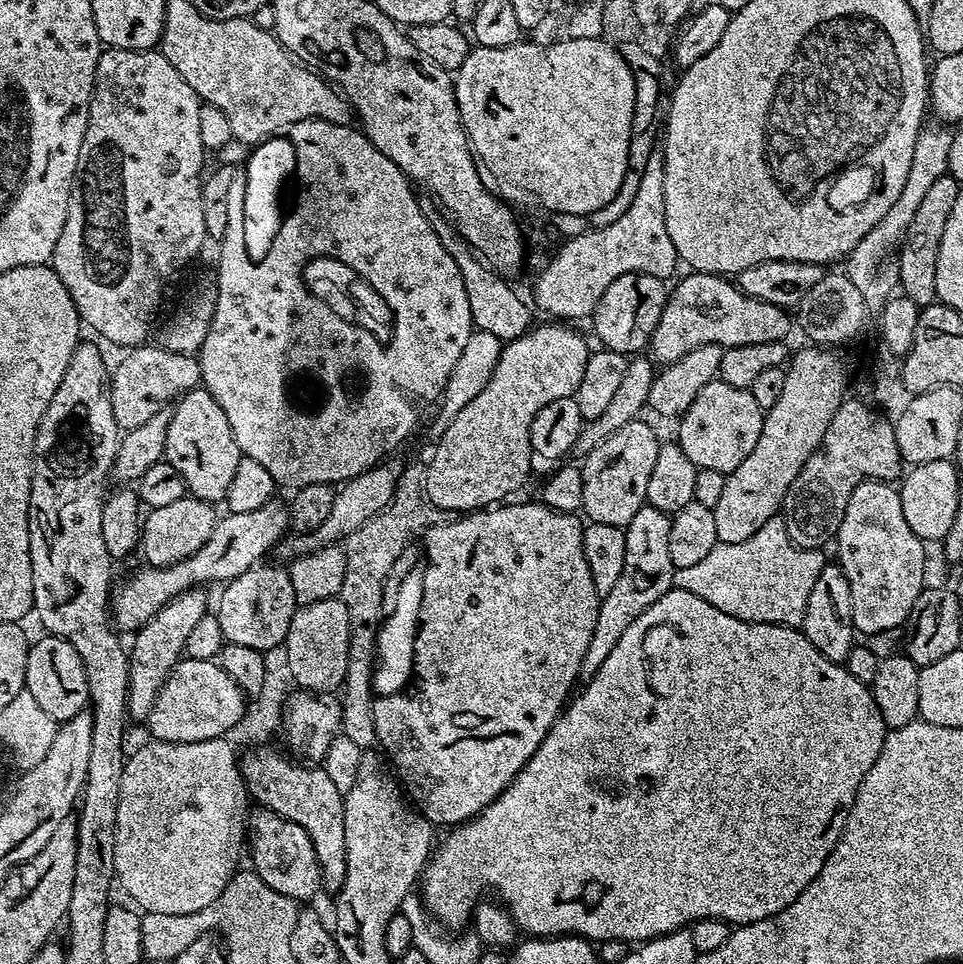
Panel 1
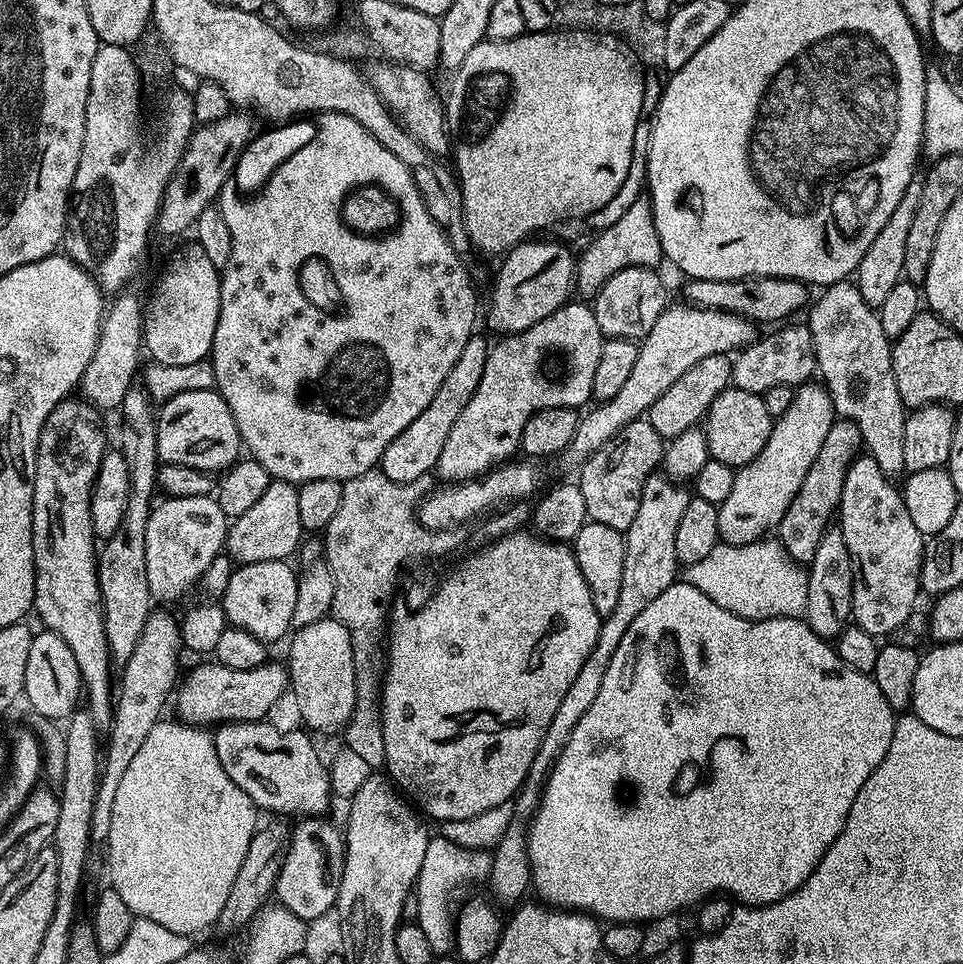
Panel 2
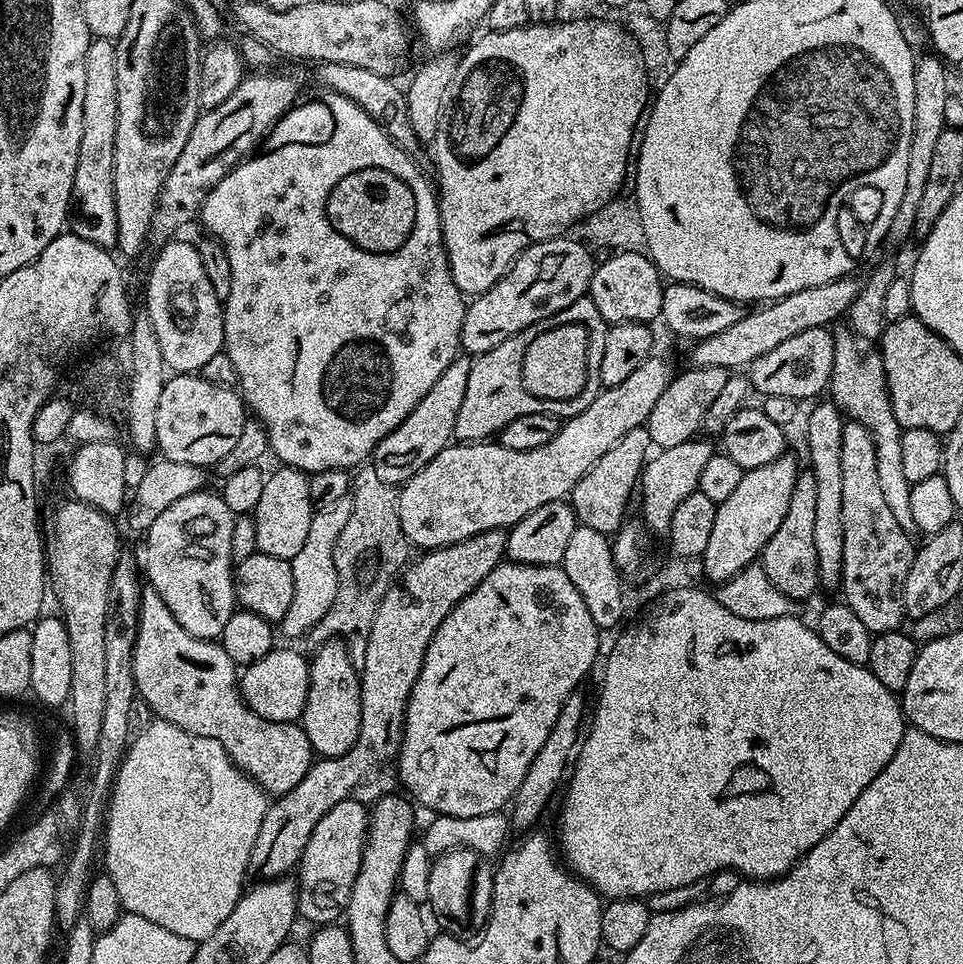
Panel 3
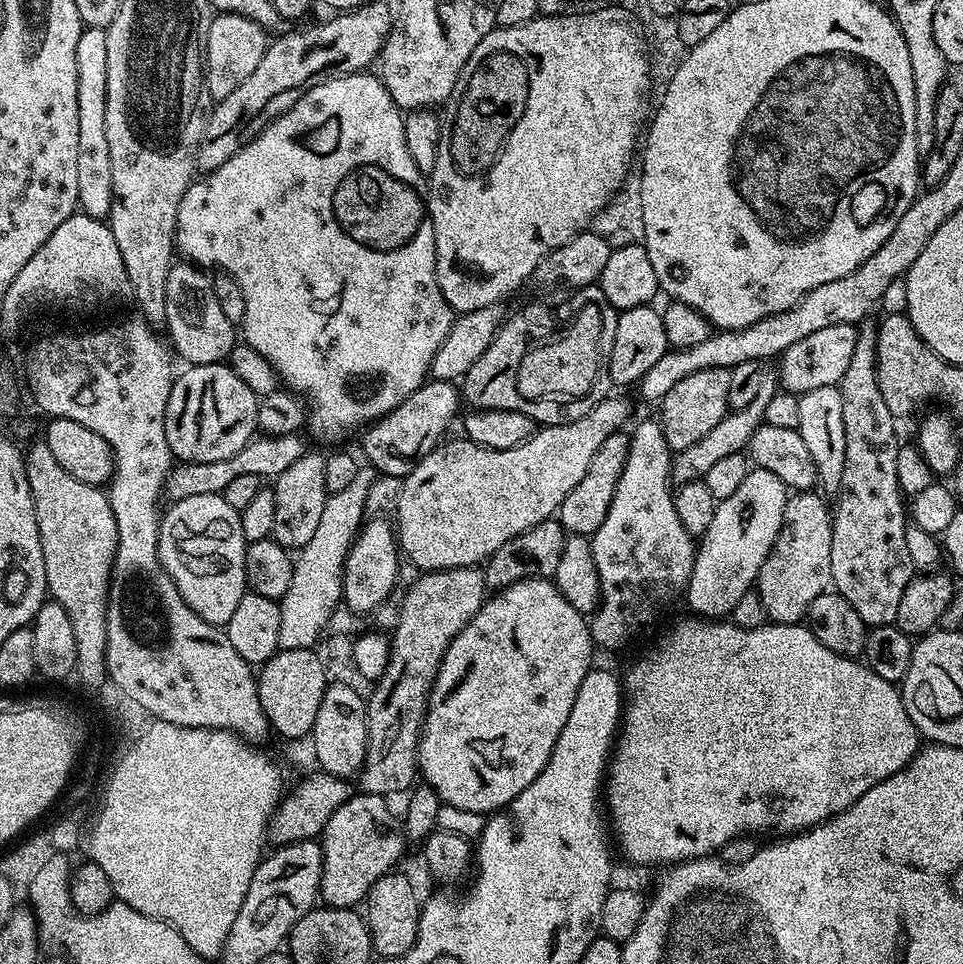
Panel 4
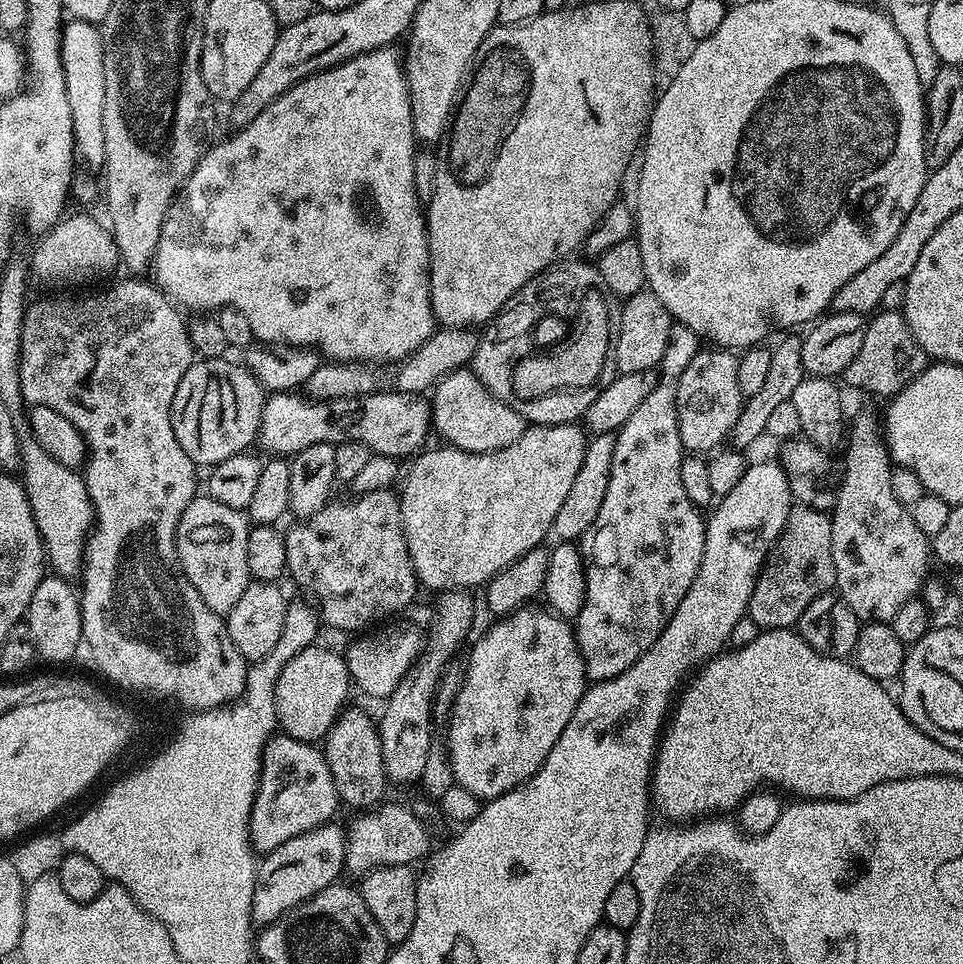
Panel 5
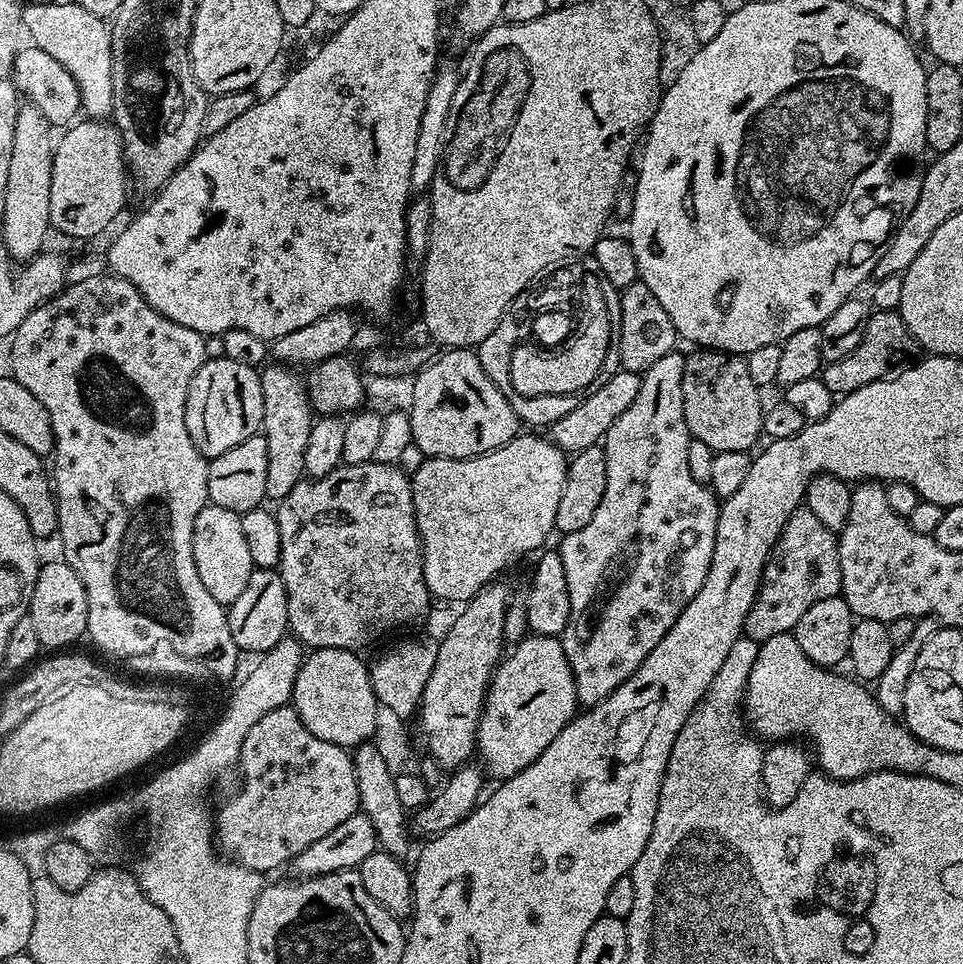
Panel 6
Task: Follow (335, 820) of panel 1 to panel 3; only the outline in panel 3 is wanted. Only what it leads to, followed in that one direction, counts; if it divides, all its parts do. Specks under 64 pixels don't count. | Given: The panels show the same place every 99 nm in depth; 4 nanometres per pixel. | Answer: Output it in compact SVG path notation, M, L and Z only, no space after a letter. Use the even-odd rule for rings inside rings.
M151 586L143 589L140 598L138 638L134 642L132 670L139 699L148 703L153 717L170 722L195 736L214 738L214 742L218 742L228 757L269 797L275 798L286 794L286 790L294 790L294 786L306 778L306 770L310 770L314 762L314 753L303 727L296 722L270 722L254 714L254 710L250 710L240 697L238 665L232 661L230 654L226 654L223 646L215 640L203 640L186 634L186 630L178 626L178 618L170 614L166 602L162 602Z

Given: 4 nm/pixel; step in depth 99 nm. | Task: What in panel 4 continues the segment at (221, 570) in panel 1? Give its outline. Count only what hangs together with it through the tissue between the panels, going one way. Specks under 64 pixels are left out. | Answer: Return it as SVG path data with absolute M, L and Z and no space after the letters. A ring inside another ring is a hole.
M305 451L298 462L286 466L280 476L275 477L272 493L274 494L274 526L271 539L277 540L282 547L289 550L299 550L306 546L306 542L314 535L314 530L322 515L323 504L329 492L324 486L326 466L321 453Z

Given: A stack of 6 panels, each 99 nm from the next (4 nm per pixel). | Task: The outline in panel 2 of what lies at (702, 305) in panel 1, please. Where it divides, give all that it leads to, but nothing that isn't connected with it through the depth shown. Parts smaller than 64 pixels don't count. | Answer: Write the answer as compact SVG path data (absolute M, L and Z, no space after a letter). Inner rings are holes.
M687 302L679 303L669 303L668 307L664 309L664 313L658 318L658 322L654 322L650 334L646 334L644 339L639 341L640 349L638 350L638 359L634 361L634 371L631 372L630 379L622 385L622 390L618 390L618 394L614 394L614 398L601 400L592 406L596 408L589 407L580 416L578 428L574 430L574 438L568 443L566 449L566 456L569 456L570 459L576 460L575 462L587 460L602 445L610 442L610 438L614 438L627 424L641 419L647 413L648 408L654 406L654 402L658 402L658 398L662 398L662 394L666 394L666 390L670 390L670 386L674 386L674 382L678 382L678 378L682 378L682 374L686 374L686 370L690 370L690 366L694 366L694 362L702 362L702 358L706 358L710 354L735 353L741 348L748 347L753 340L757 339L757 325L753 321L747 320L746 317L739 316L737 312L725 312L723 308L701 308Z

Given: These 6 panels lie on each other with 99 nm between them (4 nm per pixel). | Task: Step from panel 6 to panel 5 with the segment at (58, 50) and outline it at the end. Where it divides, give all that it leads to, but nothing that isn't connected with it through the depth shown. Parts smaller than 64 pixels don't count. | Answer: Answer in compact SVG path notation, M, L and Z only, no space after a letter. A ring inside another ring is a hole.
M69 19L63 25L60 33L60 57L62 58L62 70L66 80L66 99L70 102L70 122L74 126L74 142L76 143L76 154L79 163L89 164L90 167L96 170L103 169L104 159L106 158L106 134L102 130L102 114L104 113L104 103L106 102L106 74L104 73L104 40L100 37L100 29L97 25L87 24L85 20Z

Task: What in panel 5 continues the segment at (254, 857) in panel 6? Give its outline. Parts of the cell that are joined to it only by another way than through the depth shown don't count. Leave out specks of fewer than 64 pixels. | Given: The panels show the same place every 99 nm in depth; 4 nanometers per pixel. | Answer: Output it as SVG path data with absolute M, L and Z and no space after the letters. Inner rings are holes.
M285 734L273 735L260 763L260 785L248 823L248 839L257 853L270 853L282 846L282 842L290 842L290 838L298 838L298 834L329 823L341 804L334 774L330 772L323 751L307 740Z

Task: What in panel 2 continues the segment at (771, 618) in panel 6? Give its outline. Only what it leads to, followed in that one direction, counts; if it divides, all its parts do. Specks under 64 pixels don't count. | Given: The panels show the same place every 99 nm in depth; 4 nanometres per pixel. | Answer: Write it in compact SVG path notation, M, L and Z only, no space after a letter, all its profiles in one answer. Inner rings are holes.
M840 418L832 423L830 434L826 434L826 442L822 442L822 450L818 450L818 458L814 458L814 466L806 470L806 478L802 478L802 486L798 494L794 494L794 502L790 502L778 529L781 546L797 564L808 566L814 558L819 540L833 523L840 507L840 495L846 482L848 467L852 465L861 448L859 428L854 421Z

